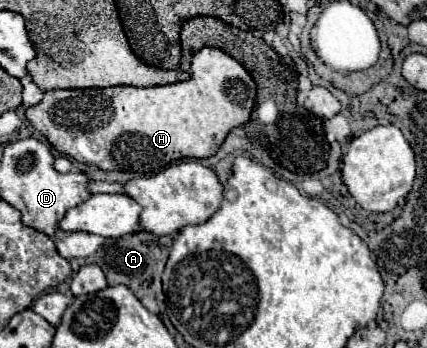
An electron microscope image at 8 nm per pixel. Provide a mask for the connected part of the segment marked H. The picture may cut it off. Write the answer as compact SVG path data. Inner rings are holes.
M203 47L193 55L191 61L191 77L183 83L163 85L163 87L107 87L107 89L57 89L47 91L43 99L25 109L25 117L29 123L41 131L49 143L57 147L63 155L77 159L79 163L93 163L103 171L133 171L133 173L157 173L165 169L171 161L179 161L183 157L189 159L205 159L217 153L223 139L233 127L239 127L249 121L253 101L255 101L255 81L237 63L233 57L215 47ZM117 141L117 161L87 161L97 159L99 153L107 153Z

